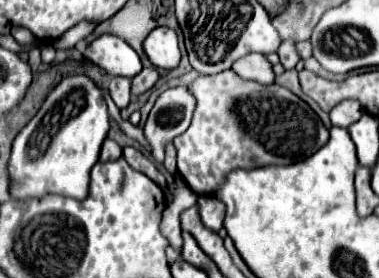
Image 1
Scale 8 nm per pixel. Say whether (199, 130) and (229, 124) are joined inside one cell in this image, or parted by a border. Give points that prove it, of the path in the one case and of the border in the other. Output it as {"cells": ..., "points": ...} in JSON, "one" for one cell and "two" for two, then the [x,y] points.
{"cells":"one","points":[[202,128]]}

